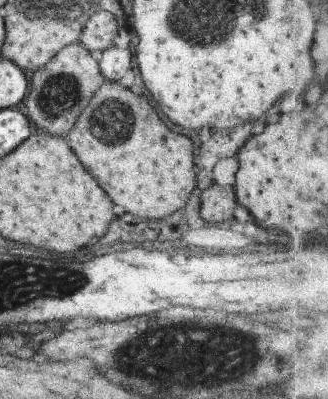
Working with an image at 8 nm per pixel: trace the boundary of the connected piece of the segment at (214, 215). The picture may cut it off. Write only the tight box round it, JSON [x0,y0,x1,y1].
[200,183,237,225]

